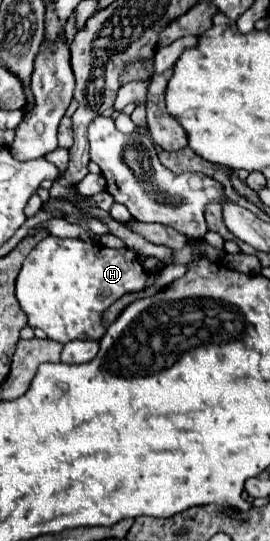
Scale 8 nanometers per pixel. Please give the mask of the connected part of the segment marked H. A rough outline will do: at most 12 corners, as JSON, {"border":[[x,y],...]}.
{"border":[[50,235],[16,297],[58,343],[102,339],[104,311],[144,289],[130,249]]}

